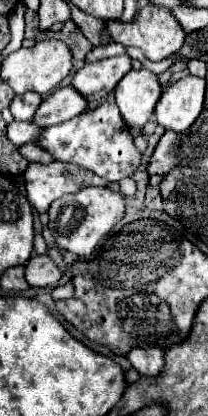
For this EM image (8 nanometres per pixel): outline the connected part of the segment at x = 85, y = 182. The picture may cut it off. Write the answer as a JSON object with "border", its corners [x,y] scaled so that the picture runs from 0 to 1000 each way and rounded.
{"border":[[[149,389],[111,418],[120,457],[139,486],[178,500],[188,514],[226,510],[245,486],[399,457],[418,447],[514,447],[514,433],[409,409],[370,394],[313,389],[245,389],[245,394],[178,394]]]}

